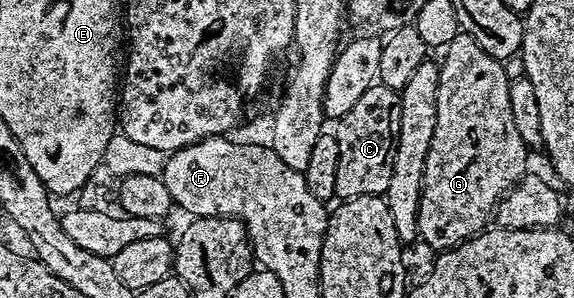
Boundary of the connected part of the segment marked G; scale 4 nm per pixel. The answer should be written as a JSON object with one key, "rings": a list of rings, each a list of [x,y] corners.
{"rings":[[[460,33],[450,40],[450,44],[443,47],[444,59],[439,59],[440,79],[438,80],[438,100],[436,101],[436,127],[434,128],[434,140],[430,140],[430,152],[426,156],[426,168],[424,169],[424,187],[420,193],[420,207],[418,208],[418,238],[422,243],[433,246],[433,251],[449,250],[480,233],[489,225],[484,213],[491,211],[497,205],[501,196],[509,189],[510,184],[524,177],[528,162],[529,147],[524,145],[522,136],[518,136],[518,128],[514,128],[514,112],[510,112],[510,92],[508,91],[509,78],[504,71],[503,61],[490,56],[470,37],[469,34]]]}

